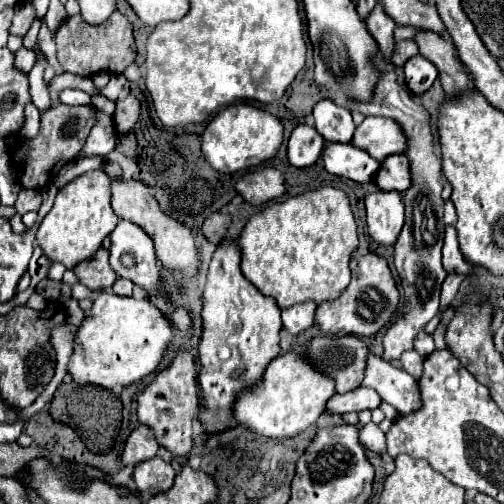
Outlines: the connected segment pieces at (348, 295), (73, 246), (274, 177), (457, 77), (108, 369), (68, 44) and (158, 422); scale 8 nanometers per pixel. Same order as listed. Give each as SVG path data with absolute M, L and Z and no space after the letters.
M368 253L364 257L352 257L350 269L352 269L350 285L340 293L336 301L328 301L320 305L314 313L314 321L318 323L324 335L336 335L336 333L358 335L358 337L374 335L392 321L398 309L400 293L396 289L392 271L384 257L374 255L374 253Z
M88 171L58 191L50 213L36 231L36 241L50 261L74 269L100 249L104 237L112 233L116 223L118 217L110 207L110 177L104 171Z
M258 167L246 173L238 179L236 189L250 205L262 205L286 193L284 177L274 167Z
M418 31L414 35L414 41L420 49L420 55L436 65L438 79L442 83L446 97L454 97L460 91L474 89L464 65L456 55L452 41L446 41L432 31Z
M110 291L98 293L74 337L74 351L68 373L78 385L100 385L104 389L126 387L156 371L168 343L172 327L164 313L148 299L118 297Z
M114 11L100 25L84 25L84 21L80 21L80 15L68 17L56 31L56 49L58 49L58 61L62 69L74 75L78 73L82 77L90 77L98 71L122 73L130 63L134 63L136 57L132 25L118 11Z
M180 347L172 363L162 369L154 381L138 395L138 421L150 425L156 431L158 443L168 449L172 455L186 455L192 447L192 427L196 423L198 409L198 381L194 355L188 347Z

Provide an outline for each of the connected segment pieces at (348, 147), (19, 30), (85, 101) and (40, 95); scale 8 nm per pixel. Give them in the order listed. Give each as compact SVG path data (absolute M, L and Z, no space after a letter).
M330 143L322 153L322 161L328 173L356 183L372 183L380 169L380 161L352 143Z
M26 3L22 7L22 11L14 11L14 19L12 19L12 25L10 25L10 35L18 35L18 37L24 37L32 25L32 21L36 19L36 11L30 3Z
M64 89L58 93L58 101L64 103L64 105L90 105L92 107L92 101L90 101L90 95L84 93L84 91L76 91L76 89Z
M38 63L30 73L28 73L28 79L30 79L30 97L32 97L32 103L44 111L48 109L52 103L50 103L50 93L48 93L48 85L44 83L44 79L38 79L38 71L42 71L44 67Z

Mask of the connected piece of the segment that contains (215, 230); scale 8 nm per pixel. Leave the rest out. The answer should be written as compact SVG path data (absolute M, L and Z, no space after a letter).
M218 211L218 213L212 213L206 217L206 221L202 225L202 233L210 243L218 245L224 237L228 225L230 225L230 215L224 211Z

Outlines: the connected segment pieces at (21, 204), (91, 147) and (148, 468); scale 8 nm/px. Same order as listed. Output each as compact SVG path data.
M22 189L18 193L18 201L16 201L16 209L20 215L28 213L28 211L38 211L42 203L42 197L38 191L30 191L30 189Z
M96 115L96 117L98 121L90 131L82 153L88 157L94 157L94 155L106 157L116 147L116 131L112 129L112 119L108 115Z
M152 457L134 467L132 481L142 495L148 493L152 497L156 493L164 493L166 489L170 489L174 475L176 475L176 471L172 469L170 463L166 463L160 457Z

